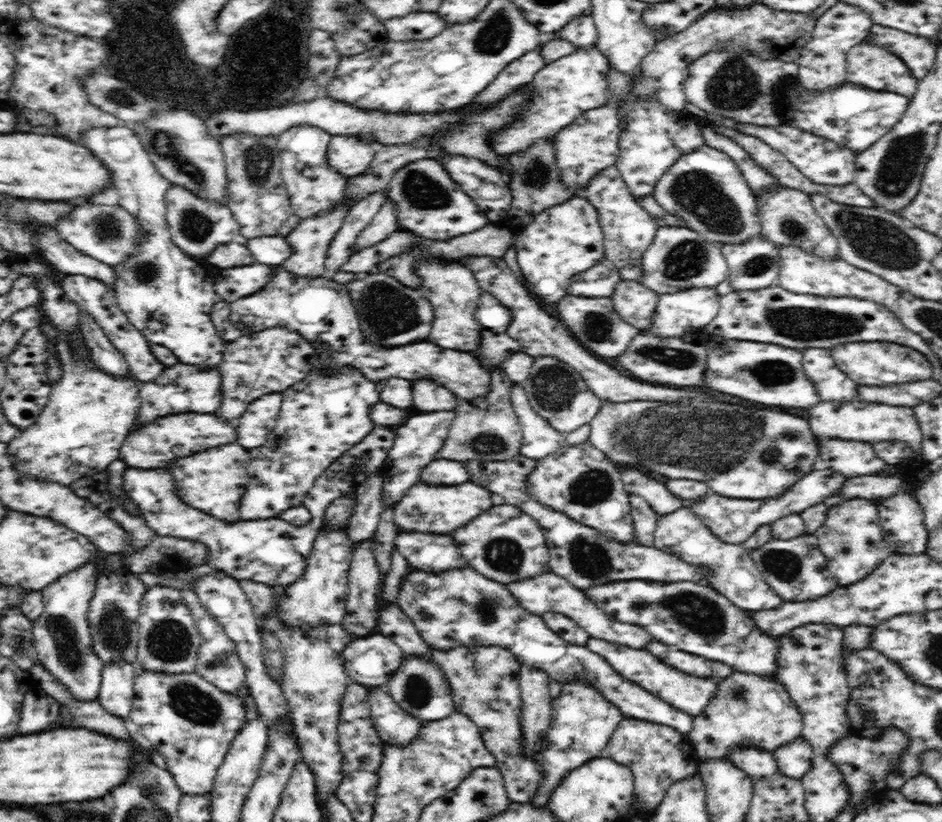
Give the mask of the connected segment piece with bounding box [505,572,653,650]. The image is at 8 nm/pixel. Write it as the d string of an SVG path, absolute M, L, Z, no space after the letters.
M546 572L534 578L522 579L516 582L506 583L511 595L519 602L519 605L532 614L543 615L547 612L558 612L571 618L578 626L581 626L592 638L604 639L606 642L615 642L617 645L630 646L636 650L642 650L653 640L650 634L640 626L630 626L622 622L608 620L604 611L590 602L579 588L568 582L564 577Z

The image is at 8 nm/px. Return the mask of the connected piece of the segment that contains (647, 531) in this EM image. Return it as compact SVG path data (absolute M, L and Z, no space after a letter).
M630 494L628 498L634 525L635 543L642 546L654 546L654 532L659 514L641 496Z

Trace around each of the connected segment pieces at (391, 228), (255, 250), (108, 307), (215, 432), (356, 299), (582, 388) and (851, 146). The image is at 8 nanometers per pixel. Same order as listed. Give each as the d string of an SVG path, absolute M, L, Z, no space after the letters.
M386 198L376 216L358 233L357 239L353 242L353 250L360 251L386 240L390 234L400 230L397 222L395 204L390 198Z
M280 235L246 239L245 245L256 263L268 266L280 266L292 253L290 243Z
M66 275L61 283L65 296L72 300L81 312L86 311L92 319L96 320L98 326L110 339L110 342L124 356L130 370L130 376L138 382L150 382L152 378L158 378L164 370L164 366L158 362L151 352L150 342L128 321L126 314L117 306L114 290L101 281L88 276Z
M174 414L168 415L168 418L157 418L152 426L140 426L138 430L131 431L120 447L119 459L130 468L159 469L176 458L187 457L215 446L236 443L237 440L236 426L222 422L212 414Z
M384 273L358 274L345 284L356 307L363 337L376 346L404 346L424 341L430 335L434 322L431 303L416 290L408 289L395 278Z
M550 356L536 358L527 380L520 384L524 387L532 408L547 420L552 429L558 430L564 436L585 424L590 424L600 412L600 408L607 404L607 401L598 398L589 389L584 379L570 365Z
M796 77L788 78L774 94L774 101L781 109L782 121L800 130L827 138L858 154L882 138L903 117L910 98L903 94L864 90L860 85L846 82L836 90L813 93L799 84Z

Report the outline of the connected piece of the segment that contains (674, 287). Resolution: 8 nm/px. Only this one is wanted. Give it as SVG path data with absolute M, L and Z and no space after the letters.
M661 224L655 232L652 244L642 255L642 284L660 294L674 294L689 289L716 289L720 282L727 279L729 266L722 254L721 245L705 239L701 234L688 227L667 226Z

